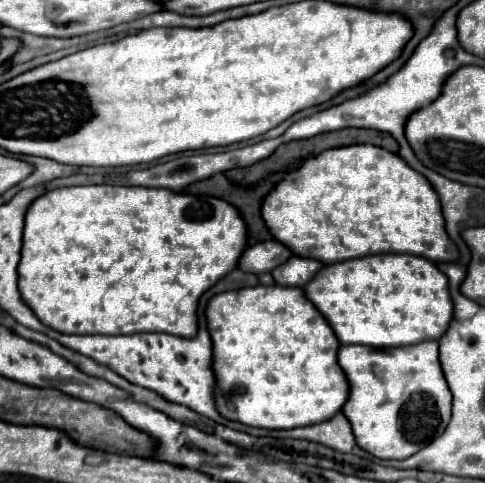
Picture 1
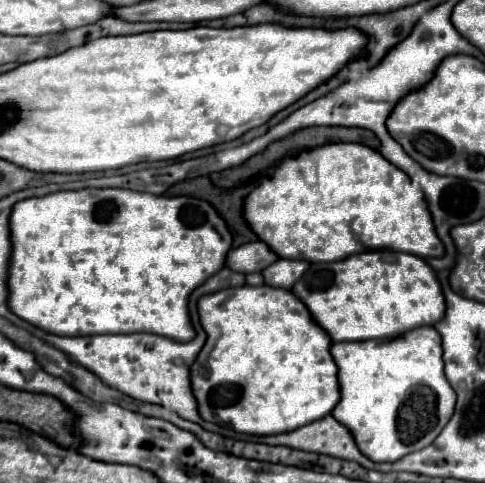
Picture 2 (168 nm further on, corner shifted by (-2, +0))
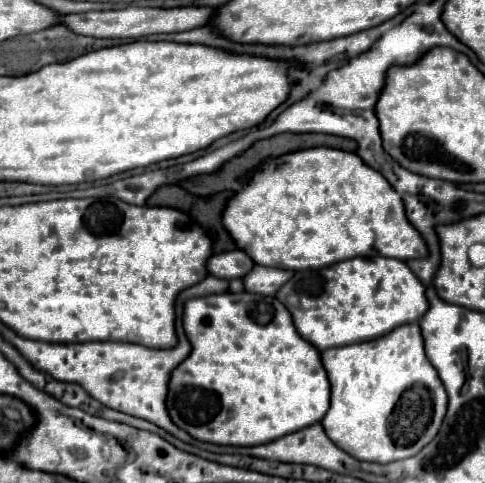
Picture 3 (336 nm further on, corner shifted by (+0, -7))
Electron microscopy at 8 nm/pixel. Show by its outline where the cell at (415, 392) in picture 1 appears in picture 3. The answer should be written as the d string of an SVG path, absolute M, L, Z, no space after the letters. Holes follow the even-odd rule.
M419 324L395 328L395 332L369 342L323 350L321 360L331 382L331 406L321 424L327 436L347 454L363 462L389 464L415 456L437 436L447 412L447 394L437 370L425 354L425 340Z

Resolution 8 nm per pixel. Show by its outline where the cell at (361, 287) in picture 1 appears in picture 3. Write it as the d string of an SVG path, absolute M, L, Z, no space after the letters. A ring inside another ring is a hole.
M383 256L351 258L327 268L297 272L277 292L277 298L291 312L299 334L317 350L385 336L403 324L419 322L429 310L425 288L407 262Z

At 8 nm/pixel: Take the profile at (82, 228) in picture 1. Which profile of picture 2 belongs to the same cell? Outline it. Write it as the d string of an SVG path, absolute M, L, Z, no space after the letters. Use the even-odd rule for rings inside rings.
M81 189L81 191L59 191L45 197L31 197L17 201L13 205L9 217L9 231L11 231L11 257L9 257L9 275L7 275L7 289L9 289L9 309L25 319L27 323L45 329L57 335L97 335L105 331L121 331L121 333L157 333L177 341L191 341L195 331L189 321L187 299L195 287L199 287L205 279L215 275L225 265L225 255L231 249L231 233L219 213L201 199L193 197L165 197L165 195L151 195L139 193L129 189Z

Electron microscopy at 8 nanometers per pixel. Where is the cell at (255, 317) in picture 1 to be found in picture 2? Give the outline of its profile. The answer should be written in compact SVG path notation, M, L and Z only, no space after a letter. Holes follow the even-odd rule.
M269 285L231 287L203 295L197 303L207 341L191 365L191 389L199 415L249 435L275 435L323 419L339 401L337 365L329 353L331 339L311 319L307 307L287 289Z

